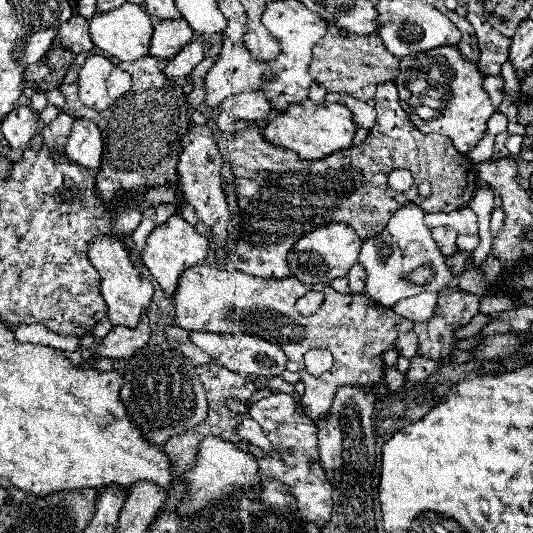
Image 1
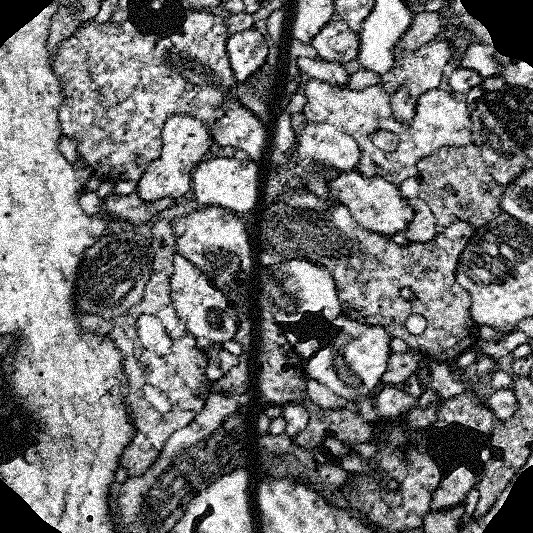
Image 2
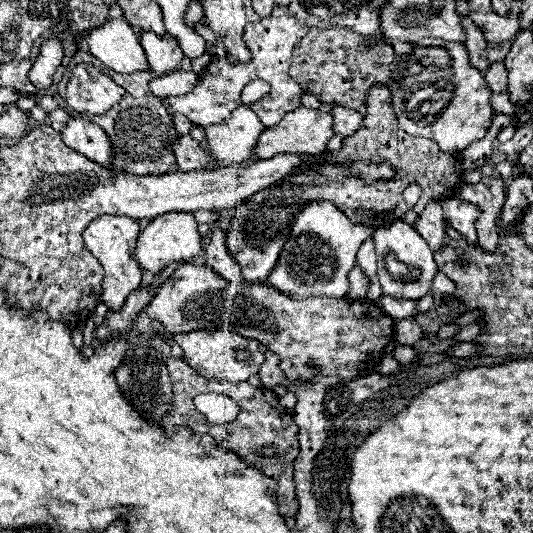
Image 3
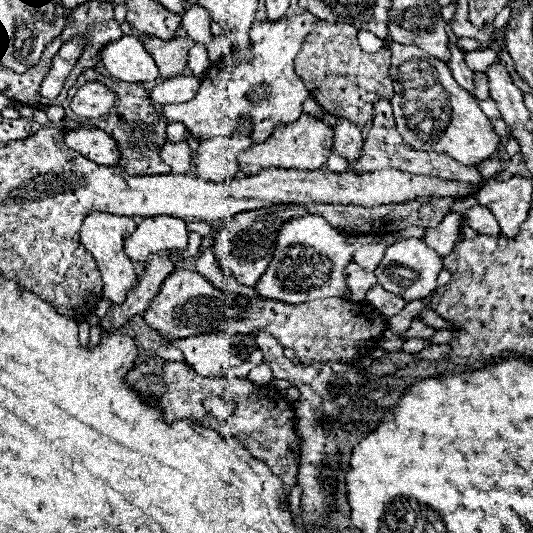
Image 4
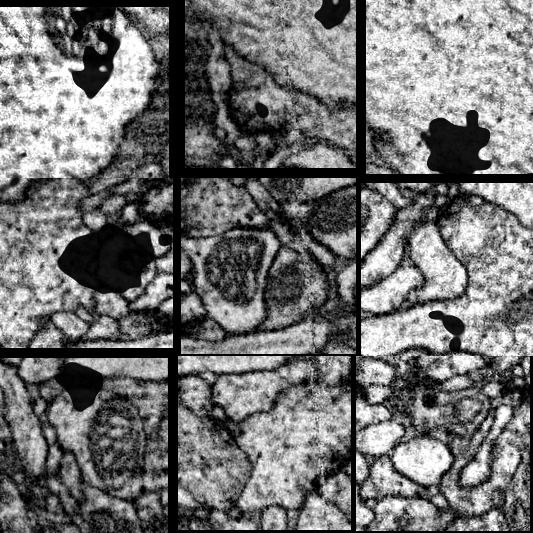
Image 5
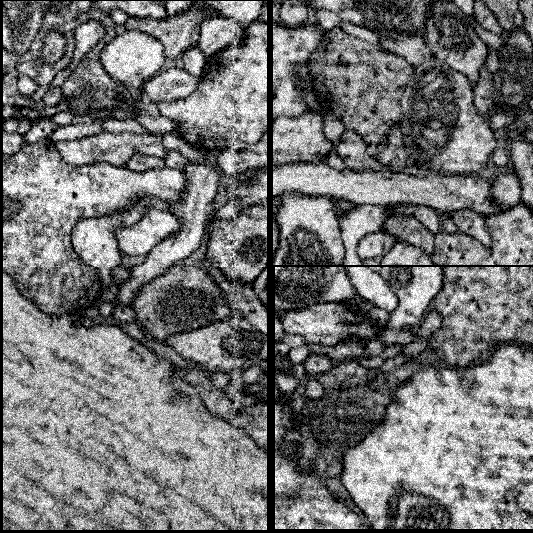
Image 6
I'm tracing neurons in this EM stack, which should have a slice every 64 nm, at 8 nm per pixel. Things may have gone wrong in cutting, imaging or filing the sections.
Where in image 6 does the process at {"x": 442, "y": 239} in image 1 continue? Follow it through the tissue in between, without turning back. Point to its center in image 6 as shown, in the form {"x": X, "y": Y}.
{"x": 405, "y": 229}

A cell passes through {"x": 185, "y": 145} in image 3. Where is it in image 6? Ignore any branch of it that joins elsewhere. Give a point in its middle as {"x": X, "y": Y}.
{"x": 118, "y": 149}

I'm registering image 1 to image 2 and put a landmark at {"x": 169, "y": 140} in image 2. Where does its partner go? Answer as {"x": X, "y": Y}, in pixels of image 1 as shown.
{"x": 98, "y": 260}

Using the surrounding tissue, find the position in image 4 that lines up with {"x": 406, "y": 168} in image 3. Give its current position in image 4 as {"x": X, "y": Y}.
{"x": 419, "y": 180}

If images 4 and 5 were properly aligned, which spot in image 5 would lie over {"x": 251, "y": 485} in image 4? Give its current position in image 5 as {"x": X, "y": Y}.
{"x": 260, "y": 35}

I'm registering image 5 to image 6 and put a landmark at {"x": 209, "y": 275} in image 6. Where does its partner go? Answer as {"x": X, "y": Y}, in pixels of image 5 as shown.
{"x": 328, "y": 245}

